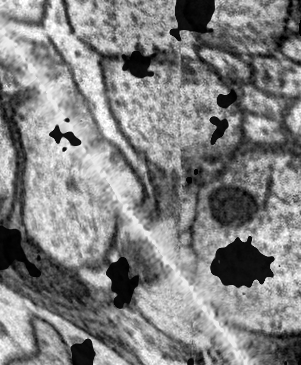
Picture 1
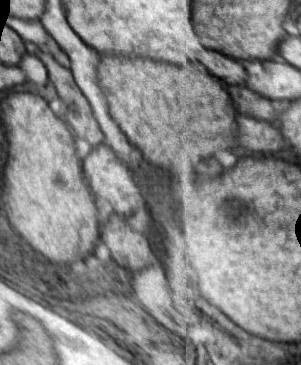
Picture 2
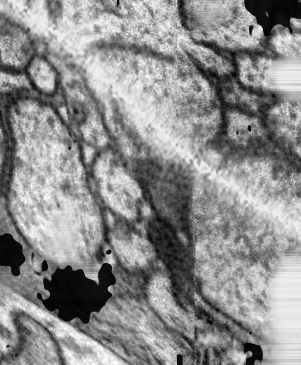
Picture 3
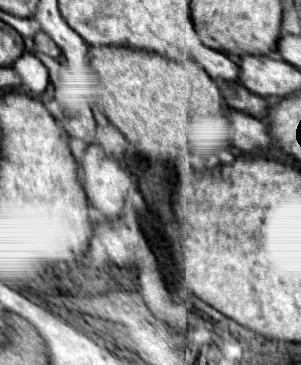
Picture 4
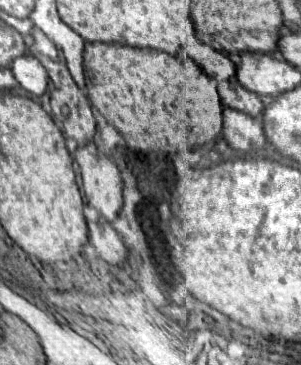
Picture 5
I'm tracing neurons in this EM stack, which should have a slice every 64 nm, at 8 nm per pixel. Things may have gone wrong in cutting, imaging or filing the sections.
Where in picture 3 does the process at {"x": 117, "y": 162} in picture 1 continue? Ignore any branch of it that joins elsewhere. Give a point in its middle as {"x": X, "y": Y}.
{"x": 120, "y": 188}

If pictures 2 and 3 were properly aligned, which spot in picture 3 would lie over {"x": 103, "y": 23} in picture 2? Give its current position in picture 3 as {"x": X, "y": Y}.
{"x": 94, "y": 19}

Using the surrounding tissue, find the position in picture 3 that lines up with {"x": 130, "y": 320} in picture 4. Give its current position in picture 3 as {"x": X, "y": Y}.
{"x": 139, "y": 325}

